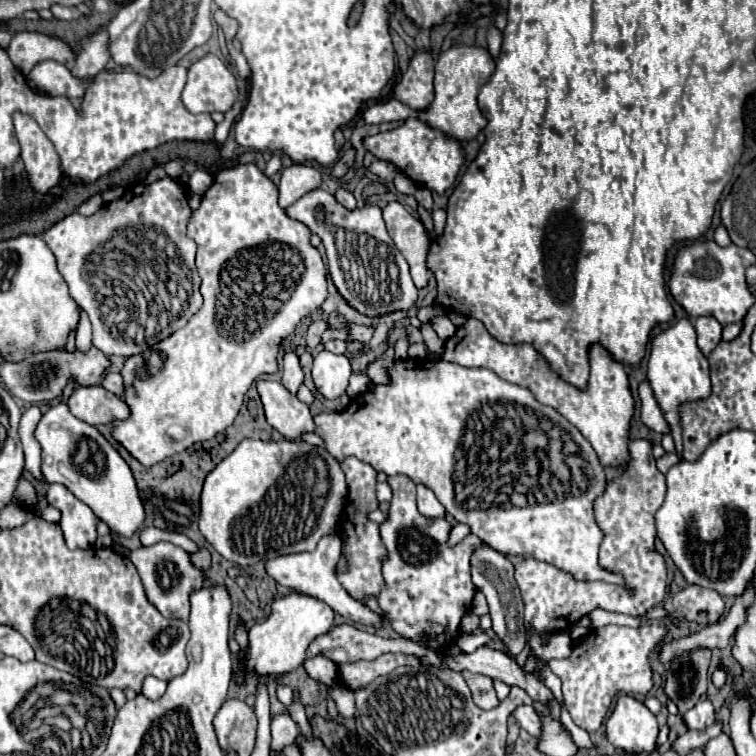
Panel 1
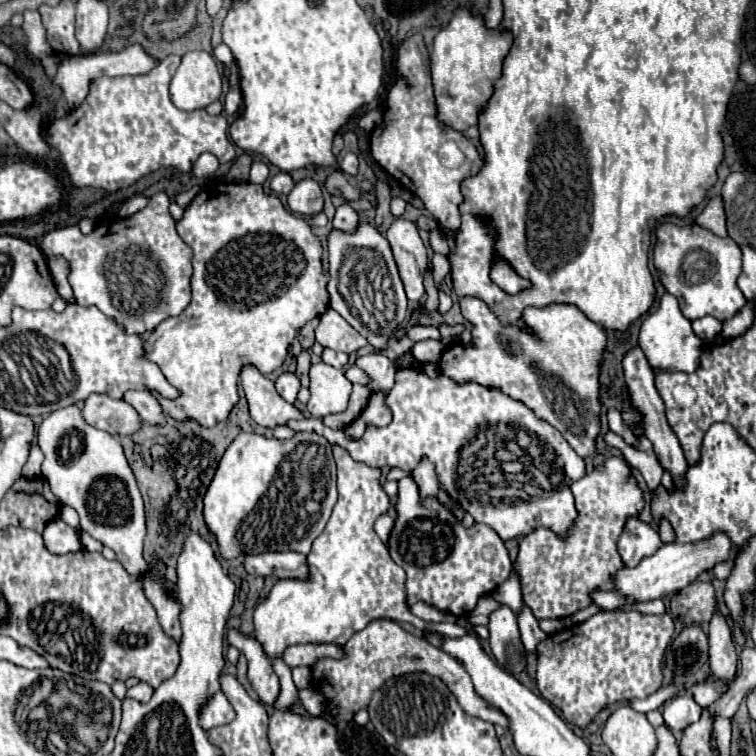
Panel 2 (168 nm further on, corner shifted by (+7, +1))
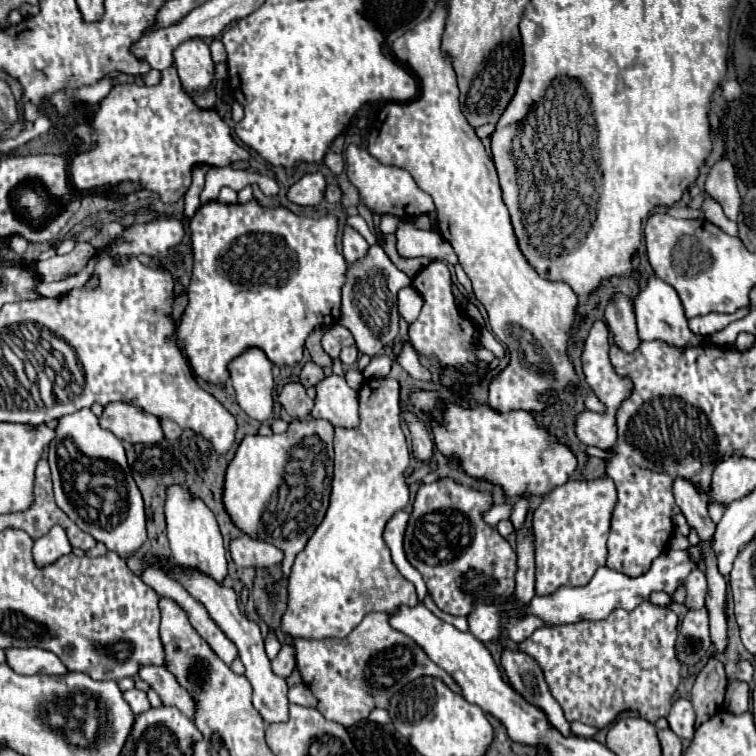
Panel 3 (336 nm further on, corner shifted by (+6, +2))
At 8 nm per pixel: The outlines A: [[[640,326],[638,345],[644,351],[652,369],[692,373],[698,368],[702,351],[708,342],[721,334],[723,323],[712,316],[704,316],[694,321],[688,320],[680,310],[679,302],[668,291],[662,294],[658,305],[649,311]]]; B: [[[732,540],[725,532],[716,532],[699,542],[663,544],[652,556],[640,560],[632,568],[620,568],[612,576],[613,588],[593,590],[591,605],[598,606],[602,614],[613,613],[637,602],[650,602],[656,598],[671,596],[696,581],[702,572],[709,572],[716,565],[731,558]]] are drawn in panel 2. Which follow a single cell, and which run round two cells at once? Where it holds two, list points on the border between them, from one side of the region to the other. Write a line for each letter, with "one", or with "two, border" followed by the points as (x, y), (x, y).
A: two, border (691, 321), (693, 331), (706, 342)
B: one

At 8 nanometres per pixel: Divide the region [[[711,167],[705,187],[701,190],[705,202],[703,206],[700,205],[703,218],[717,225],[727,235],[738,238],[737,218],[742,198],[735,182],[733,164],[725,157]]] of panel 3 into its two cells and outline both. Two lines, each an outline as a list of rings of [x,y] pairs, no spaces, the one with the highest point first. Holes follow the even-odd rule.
[[[726,157],[711,166],[701,195],[714,199],[722,207],[723,214],[731,221],[738,218],[742,198],[737,188],[736,172]]]
[[[703,196],[702,200],[705,202],[703,206],[700,205],[702,213],[704,214],[703,218],[717,225],[727,235],[738,238],[739,228],[737,228],[737,221],[731,221],[731,219],[724,215],[721,205],[716,203],[714,199]]]

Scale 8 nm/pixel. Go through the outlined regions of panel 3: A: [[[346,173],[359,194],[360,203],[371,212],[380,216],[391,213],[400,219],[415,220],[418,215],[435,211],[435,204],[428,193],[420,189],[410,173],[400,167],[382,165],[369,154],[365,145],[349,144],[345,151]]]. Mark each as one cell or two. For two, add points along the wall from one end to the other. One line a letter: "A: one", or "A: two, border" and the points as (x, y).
A: one

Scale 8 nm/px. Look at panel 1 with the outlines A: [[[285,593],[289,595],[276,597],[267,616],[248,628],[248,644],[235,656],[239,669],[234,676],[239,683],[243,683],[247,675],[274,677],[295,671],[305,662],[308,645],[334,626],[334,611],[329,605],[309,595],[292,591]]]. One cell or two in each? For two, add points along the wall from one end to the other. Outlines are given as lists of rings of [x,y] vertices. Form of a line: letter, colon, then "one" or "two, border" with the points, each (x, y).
A: one

